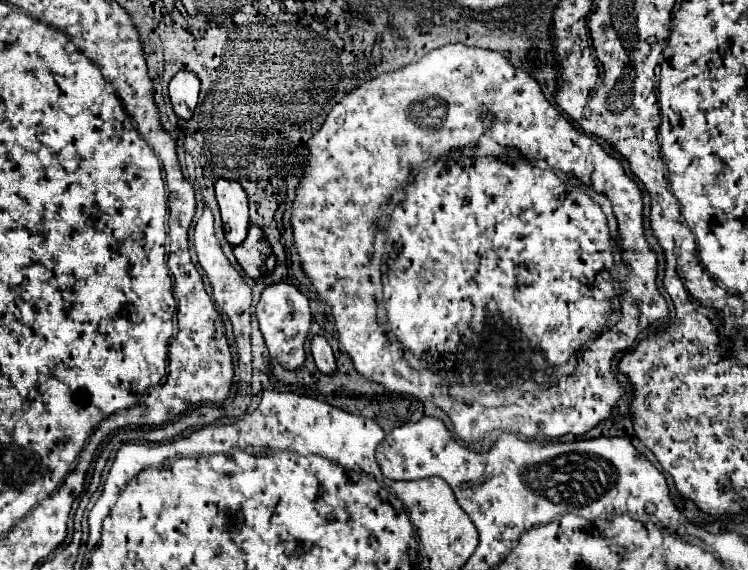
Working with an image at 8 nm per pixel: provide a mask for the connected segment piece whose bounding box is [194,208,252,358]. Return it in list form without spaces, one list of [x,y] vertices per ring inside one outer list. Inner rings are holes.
[[[206,208],[204,214],[200,216],[196,230],[194,230],[194,248],[200,260],[200,266],[206,270],[206,276],[212,284],[212,298],[216,302],[216,306],[230,318],[232,326],[234,326],[234,334],[236,334],[236,348],[238,348],[238,358],[252,358],[250,354],[250,304],[252,304],[252,290],[248,286],[248,282],[244,280],[244,276],[228,262],[228,258],[224,256],[216,234],[214,234],[214,218],[212,212]]]

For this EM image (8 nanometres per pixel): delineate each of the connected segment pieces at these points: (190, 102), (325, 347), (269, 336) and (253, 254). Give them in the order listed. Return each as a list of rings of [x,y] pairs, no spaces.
[[[180,70],[170,80],[170,100],[178,118],[188,120],[192,116],[198,102],[198,92],[200,92],[200,80],[198,76],[194,76],[194,72]]]
[[[324,336],[312,338],[312,356],[314,356],[314,362],[322,374],[332,374],[336,370],[332,348]]]
[[[286,282],[270,284],[264,288],[264,292],[260,296],[260,302],[256,306],[256,318],[260,322],[260,330],[264,334],[270,356],[274,360],[278,360],[288,370],[300,368],[306,360],[304,340],[306,340],[306,334],[310,330],[308,298],[292,284],[286,284]]]
[[[258,224],[248,226],[246,240],[242,244],[234,246],[234,256],[236,256],[238,264],[244,268],[244,272],[254,280],[270,274],[276,264],[274,252],[270,252],[270,244],[264,238]]]

